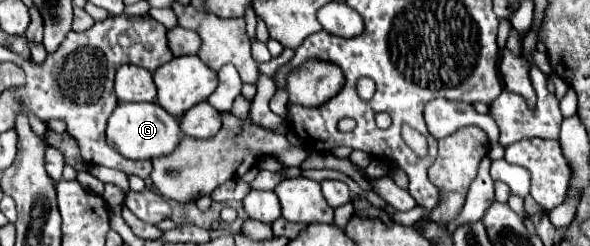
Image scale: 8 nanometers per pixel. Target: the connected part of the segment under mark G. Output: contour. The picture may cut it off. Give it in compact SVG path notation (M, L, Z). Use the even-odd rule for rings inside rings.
M119 103L107 125L107 143L127 159L153 159L169 155L179 145L181 135L179 119L167 115L167 111L155 103Z

